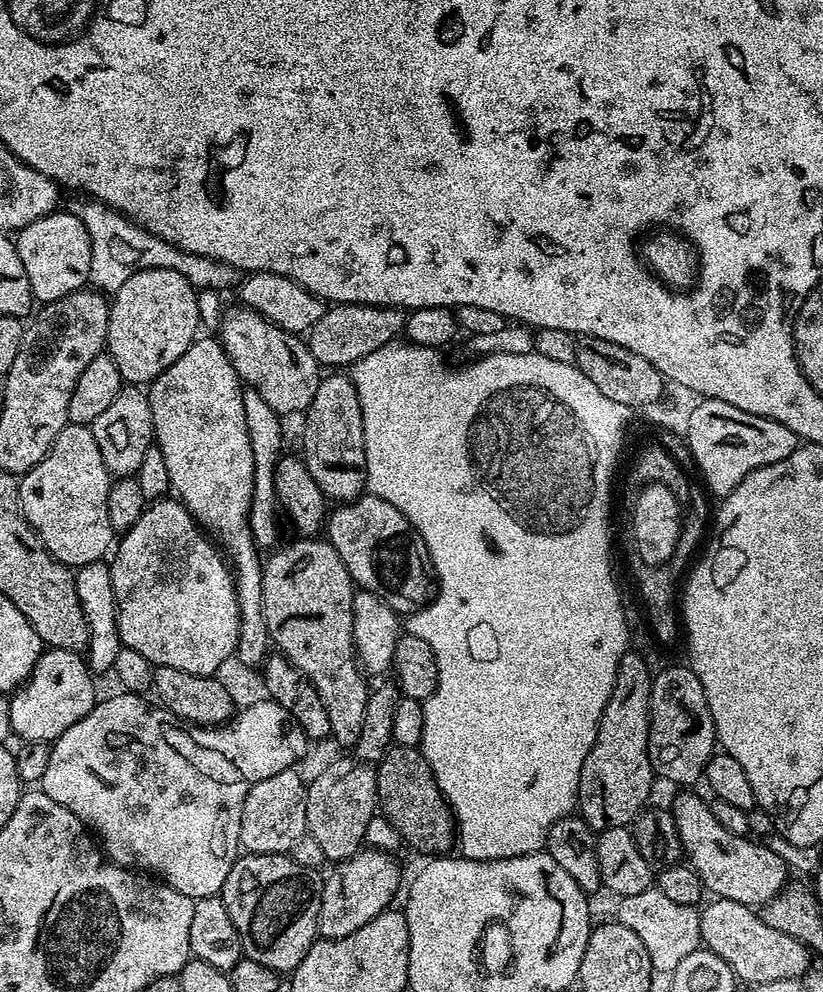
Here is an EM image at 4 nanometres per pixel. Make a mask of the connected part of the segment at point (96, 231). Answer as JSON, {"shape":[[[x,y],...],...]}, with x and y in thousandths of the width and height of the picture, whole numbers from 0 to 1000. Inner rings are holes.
{"shape":[[[102,202],[95,203],[90,208],[86,207],[85,213],[102,225],[112,245],[107,280],[113,291],[126,296],[140,296],[148,288],[148,284],[153,284],[153,280],[183,270],[216,272],[216,276],[221,276],[239,292],[272,290],[276,286],[290,287],[294,281],[293,271],[284,270],[281,266],[271,266],[269,262],[259,262],[255,258],[222,254],[214,246],[199,242],[196,238],[188,238],[151,215],[142,214],[140,210]],[[106,204],[112,206],[106,206]]]}

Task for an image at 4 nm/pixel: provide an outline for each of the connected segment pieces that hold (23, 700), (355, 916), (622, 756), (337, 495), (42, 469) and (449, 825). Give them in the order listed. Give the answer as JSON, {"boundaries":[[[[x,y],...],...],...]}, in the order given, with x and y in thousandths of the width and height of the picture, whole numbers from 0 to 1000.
{"boundaries":[[[[69,653],[55,656],[32,689],[13,703],[16,706],[15,711],[10,714],[10,726],[15,729],[16,736],[24,741],[23,745],[26,747],[56,746],[63,748],[81,734],[90,732],[90,728],[104,724],[104,720],[109,720],[109,716],[119,709],[119,701],[117,702],[117,694],[112,691],[112,684],[114,684],[113,678],[98,658],[81,657]]],[[[447,853],[405,874],[408,876],[400,881],[399,887],[396,883],[389,896],[384,938],[392,947],[420,946],[420,942],[430,942],[430,938],[469,918],[486,895],[486,871],[479,864],[475,858],[458,858]]],[[[772,655],[759,657],[748,676],[748,686],[741,704],[731,716],[731,724],[724,733],[724,747],[712,760],[712,768],[705,773],[702,788],[702,819],[714,830],[721,840],[728,841],[739,835],[763,835],[776,821],[784,818],[783,809],[792,798],[795,779],[787,763],[787,729],[790,728],[790,700],[793,678],[787,669]]],[[[416,375],[399,378],[390,382],[369,419],[367,463],[395,503],[411,508],[426,507],[443,495],[447,486],[447,457],[443,454],[439,407],[424,378]]],[[[106,427],[79,429],[51,466],[29,477],[24,484],[24,515],[67,565],[96,571],[115,569],[132,559],[139,548],[129,518],[132,487],[132,474],[124,466],[119,446],[114,446],[114,438]]],[[[478,752],[456,771],[458,784],[459,815],[478,831],[492,852],[520,861],[544,861],[557,847],[554,825],[549,814],[539,805],[530,781],[520,771],[520,765],[509,753]]]]}

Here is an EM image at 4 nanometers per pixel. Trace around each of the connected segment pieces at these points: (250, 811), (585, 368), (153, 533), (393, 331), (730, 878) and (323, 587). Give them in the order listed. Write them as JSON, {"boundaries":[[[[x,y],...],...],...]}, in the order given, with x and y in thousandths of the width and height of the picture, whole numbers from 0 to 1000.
{"boundaries":[[[[360,776],[339,778],[303,793],[292,830],[292,854],[296,859],[354,860],[357,849],[374,838],[372,789]]],[[[712,339],[700,344],[700,366],[697,368],[741,405],[751,405],[758,411],[772,413],[798,406],[808,398],[809,383],[780,357],[770,353],[761,353],[761,349],[751,349],[751,345],[741,345],[736,341]]],[[[196,502],[188,505],[183,511],[175,515],[173,522],[168,522],[165,529],[145,541],[143,551],[140,556],[135,561],[134,572],[136,575],[136,590],[141,600],[141,626],[146,636],[147,650],[152,653],[168,655],[168,659],[173,659],[190,671],[211,671],[211,675],[226,675],[226,679],[262,681],[266,678],[266,673],[272,669],[272,664],[276,661],[281,662],[290,650],[292,616],[287,610],[287,595],[278,574],[275,572],[269,557],[259,551],[254,541],[249,539],[243,529],[235,524],[232,516],[214,502]]],[[[405,305],[386,321],[384,328],[372,339],[374,352],[382,357],[384,366],[400,372],[413,373],[419,369],[434,367],[445,357],[454,357],[464,349],[478,346],[481,339],[492,334],[493,319],[480,308],[463,308],[459,306],[409,306]]],[[[841,796],[827,798],[831,799],[814,811],[814,818],[827,845],[830,862],[853,885],[857,896],[866,904],[910,913],[927,913],[939,907],[960,887],[960,876],[953,866],[932,850],[917,851],[909,843],[887,841],[868,825],[859,805],[844,802]]],[[[360,542],[356,548],[339,552],[320,566],[318,615],[329,648],[386,696],[401,720],[403,746],[414,755],[431,755],[450,690],[442,686],[428,638],[428,584],[397,543]]]]}

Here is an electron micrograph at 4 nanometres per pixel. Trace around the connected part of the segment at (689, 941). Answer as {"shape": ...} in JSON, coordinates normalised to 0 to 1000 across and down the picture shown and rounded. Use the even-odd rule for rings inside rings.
{"shape":[[[796,894],[786,895],[780,901],[757,904],[752,911],[752,930],[759,931],[765,938],[770,938],[770,942],[775,942],[775,946],[780,946],[780,954],[785,954],[790,970],[798,981],[815,982],[824,970],[834,966],[834,962],[852,955],[851,919],[846,915],[814,909],[814,905],[797,898]]]}

